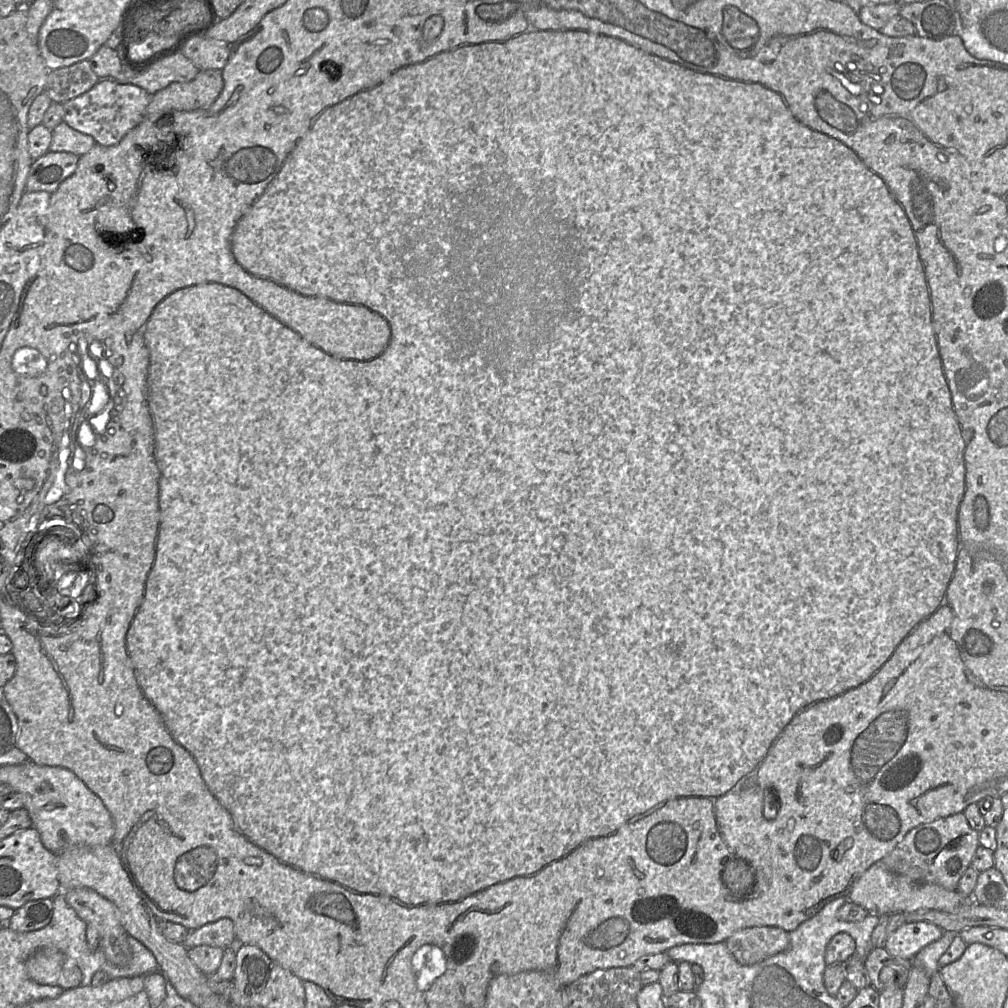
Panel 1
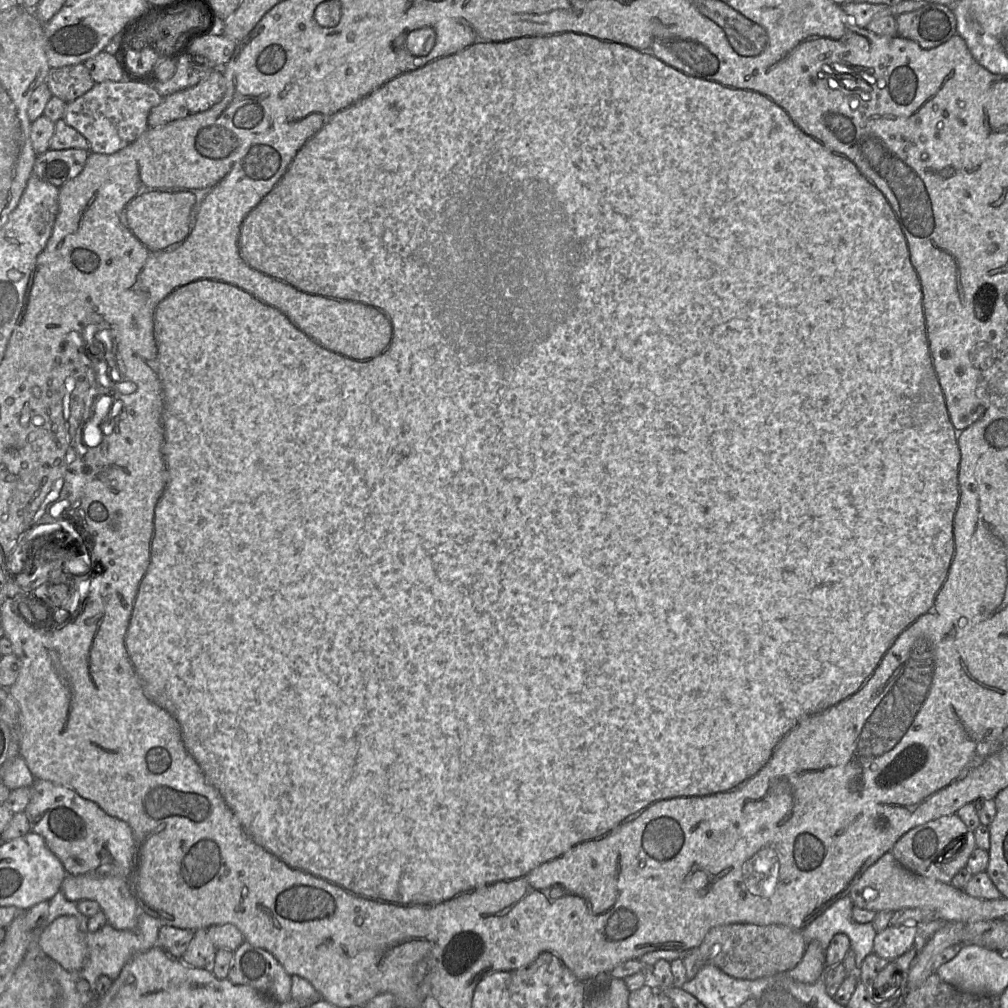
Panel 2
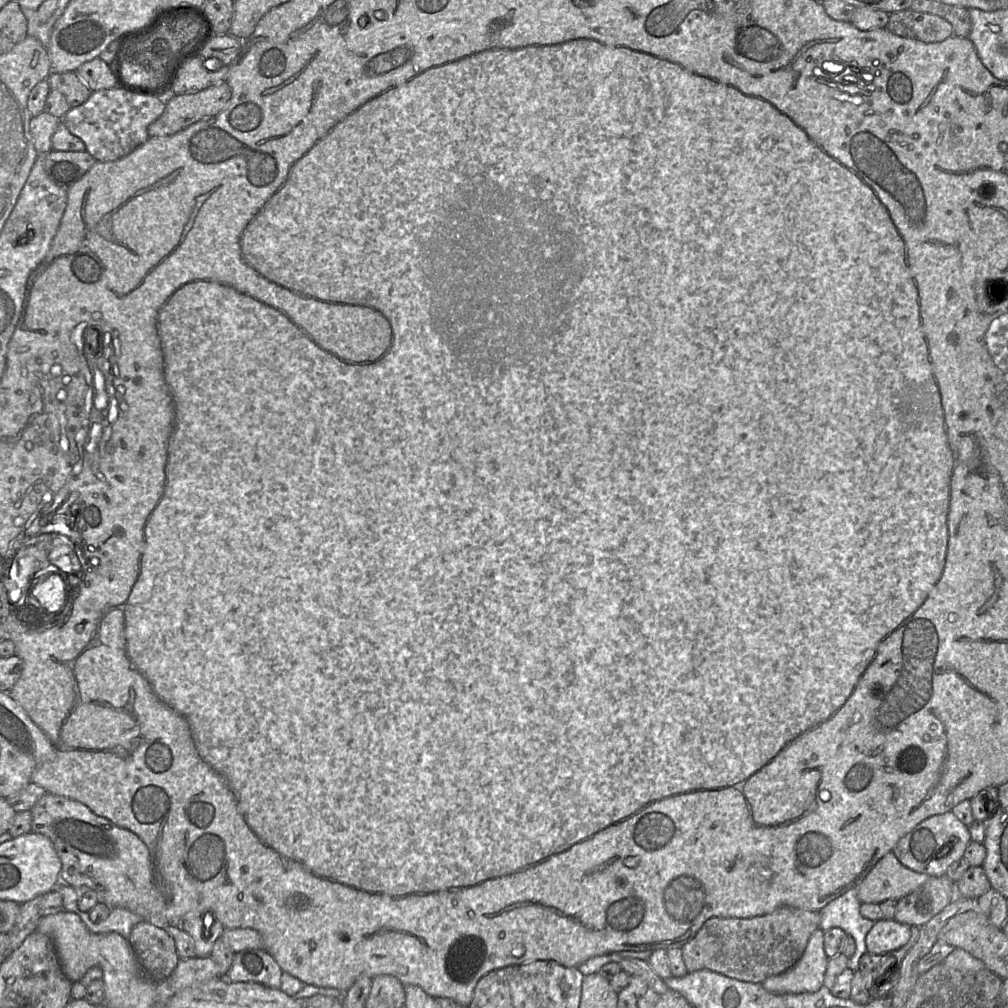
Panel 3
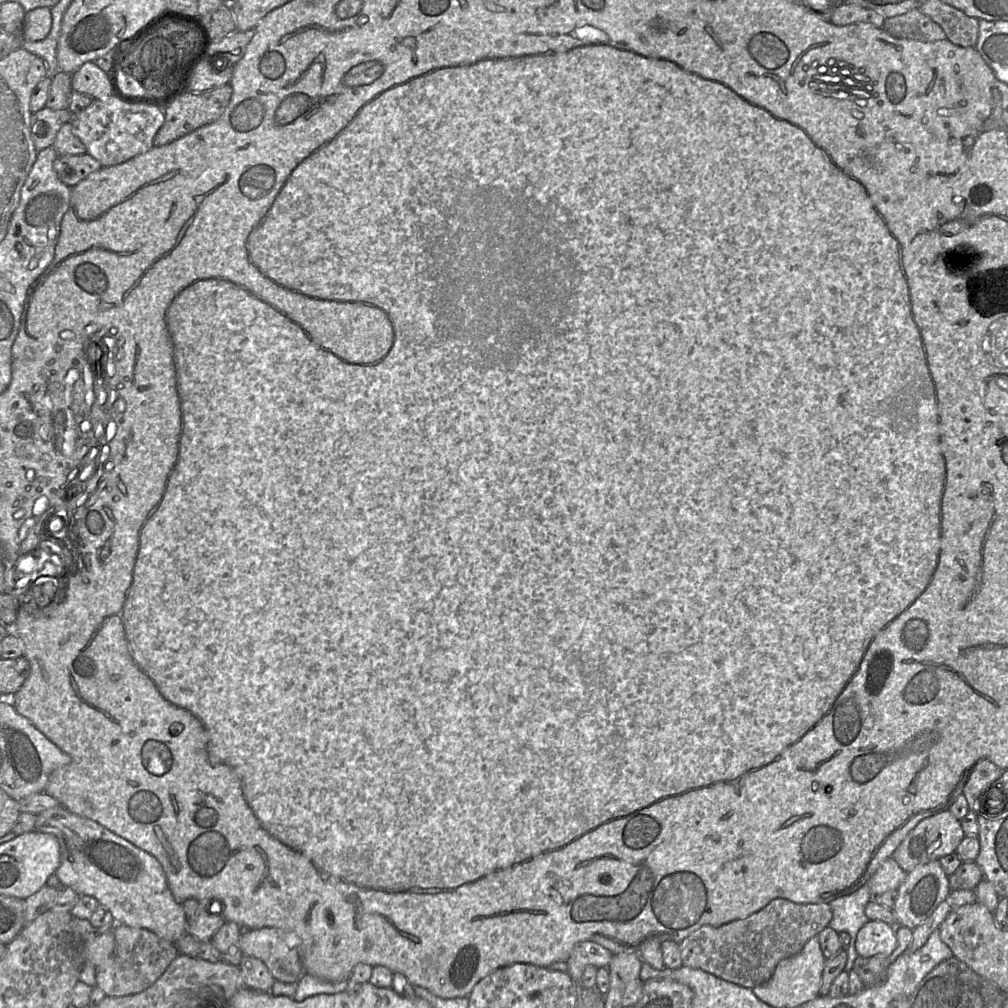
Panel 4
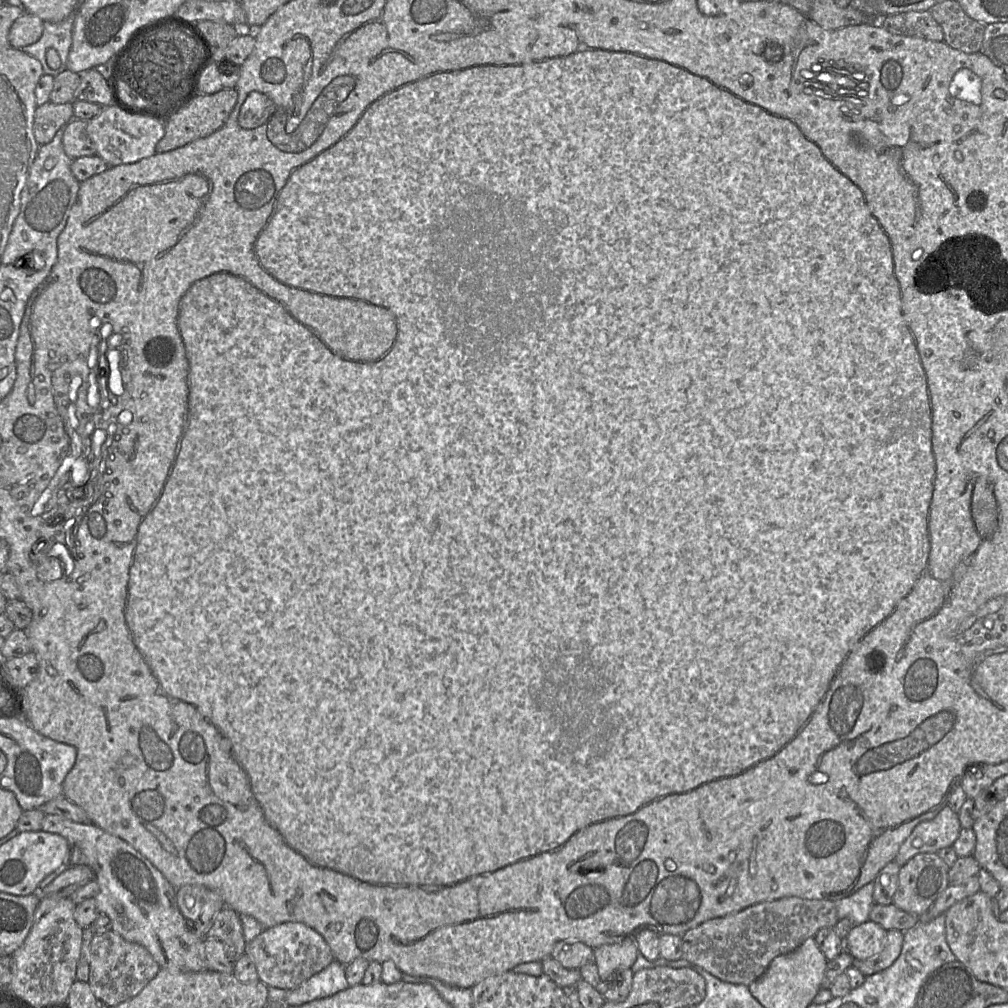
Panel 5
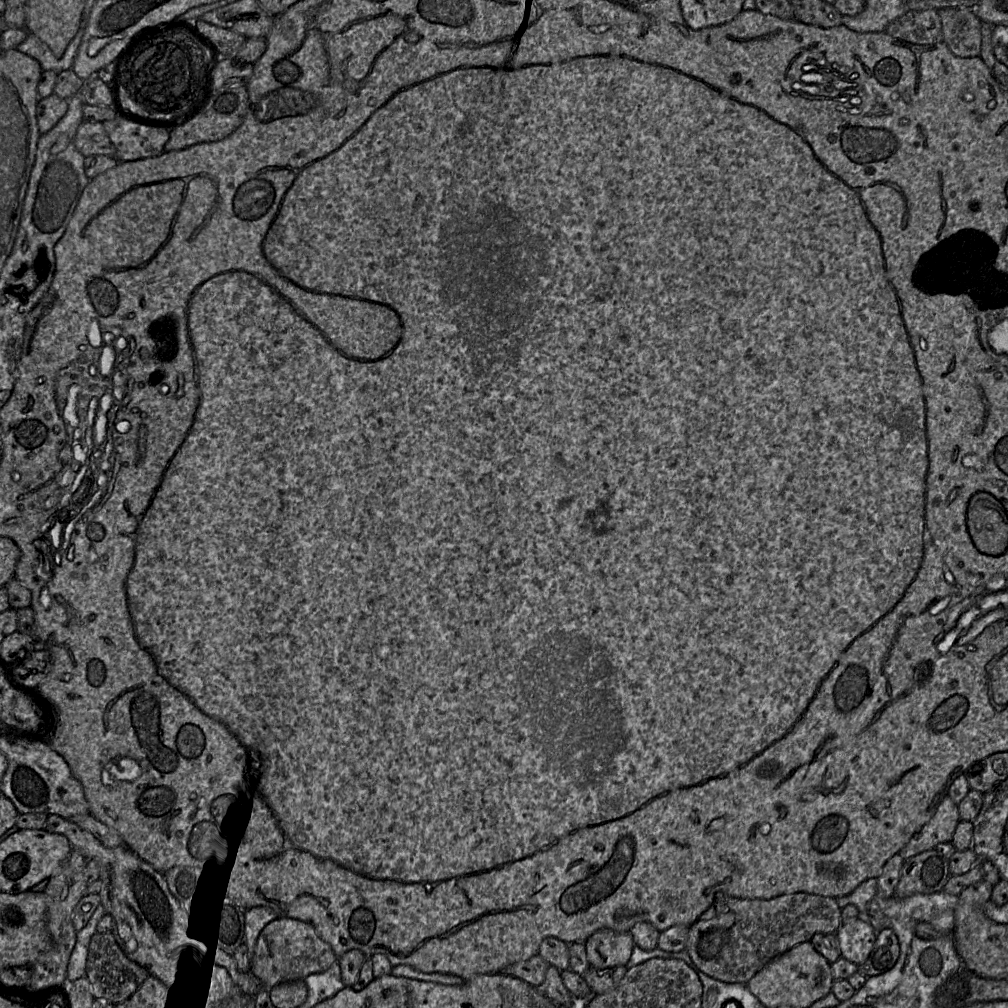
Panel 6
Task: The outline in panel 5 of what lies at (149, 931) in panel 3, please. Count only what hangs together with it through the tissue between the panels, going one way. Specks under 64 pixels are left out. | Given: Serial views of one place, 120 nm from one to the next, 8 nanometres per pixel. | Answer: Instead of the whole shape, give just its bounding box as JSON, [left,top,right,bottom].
[88,930,160,1007]

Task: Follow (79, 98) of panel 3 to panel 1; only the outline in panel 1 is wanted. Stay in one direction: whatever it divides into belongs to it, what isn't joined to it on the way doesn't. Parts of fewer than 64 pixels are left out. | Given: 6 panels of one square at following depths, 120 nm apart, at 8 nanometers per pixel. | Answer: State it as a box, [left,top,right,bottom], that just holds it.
[45,60,99,103]

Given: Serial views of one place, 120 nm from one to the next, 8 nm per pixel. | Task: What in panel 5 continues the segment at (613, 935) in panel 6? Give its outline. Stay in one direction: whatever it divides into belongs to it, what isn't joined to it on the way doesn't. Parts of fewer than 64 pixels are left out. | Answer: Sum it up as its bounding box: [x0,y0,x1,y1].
[593,938,638,982]

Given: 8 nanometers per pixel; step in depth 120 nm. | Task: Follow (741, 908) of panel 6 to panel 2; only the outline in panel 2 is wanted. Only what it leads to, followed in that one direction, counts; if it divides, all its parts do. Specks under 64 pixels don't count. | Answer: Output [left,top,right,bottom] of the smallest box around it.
[683,924,806,980]

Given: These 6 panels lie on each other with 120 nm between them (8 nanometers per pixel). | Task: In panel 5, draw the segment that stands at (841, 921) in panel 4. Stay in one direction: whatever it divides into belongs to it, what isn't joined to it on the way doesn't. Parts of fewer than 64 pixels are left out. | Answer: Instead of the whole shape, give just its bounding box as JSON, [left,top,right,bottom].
[835,881,875,926]

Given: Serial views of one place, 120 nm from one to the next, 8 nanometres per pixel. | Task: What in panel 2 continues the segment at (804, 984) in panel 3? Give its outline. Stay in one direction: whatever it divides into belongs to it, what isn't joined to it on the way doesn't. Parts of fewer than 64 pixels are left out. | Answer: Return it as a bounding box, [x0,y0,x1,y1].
[786,940,826,984]

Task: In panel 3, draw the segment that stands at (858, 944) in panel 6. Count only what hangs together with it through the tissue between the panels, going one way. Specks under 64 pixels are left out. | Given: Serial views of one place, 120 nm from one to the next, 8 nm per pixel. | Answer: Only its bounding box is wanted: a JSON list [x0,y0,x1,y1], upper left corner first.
[866,920,911,955]

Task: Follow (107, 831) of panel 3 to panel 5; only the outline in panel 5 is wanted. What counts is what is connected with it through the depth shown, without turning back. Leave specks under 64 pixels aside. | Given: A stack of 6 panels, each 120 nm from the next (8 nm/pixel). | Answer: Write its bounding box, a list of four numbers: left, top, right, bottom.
[42,814,209,973]

